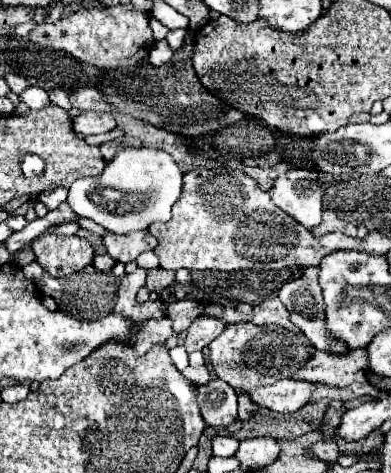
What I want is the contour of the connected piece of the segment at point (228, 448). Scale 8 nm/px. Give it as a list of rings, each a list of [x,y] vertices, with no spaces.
[[[212,437],[212,451],[214,455],[220,455],[220,457],[232,457],[238,449],[238,441],[234,437]]]

